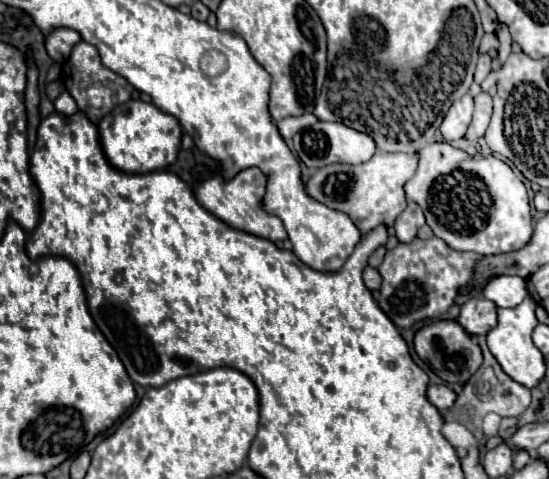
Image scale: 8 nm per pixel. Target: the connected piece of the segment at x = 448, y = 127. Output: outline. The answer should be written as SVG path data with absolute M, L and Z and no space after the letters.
M465 94L457 102L453 102L453 106L447 110L447 114L441 122L441 128L439 128L443 138L447 142L461 140L471 122L471 114L473 114L473 98L469 94Z

